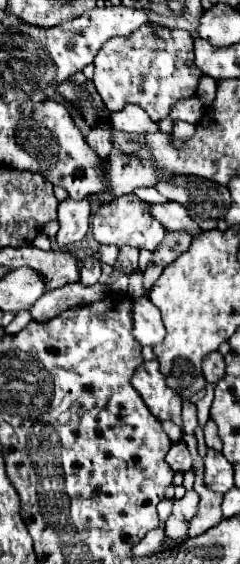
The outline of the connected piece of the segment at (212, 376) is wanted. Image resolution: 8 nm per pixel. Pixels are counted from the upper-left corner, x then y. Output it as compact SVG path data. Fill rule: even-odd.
M210 352L202 362L204 378L208 384L216 384L224 376L224 358L220 352Z

